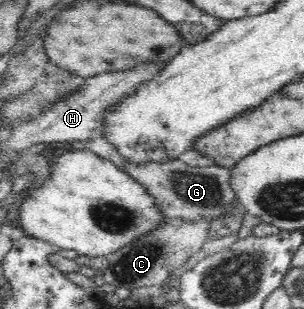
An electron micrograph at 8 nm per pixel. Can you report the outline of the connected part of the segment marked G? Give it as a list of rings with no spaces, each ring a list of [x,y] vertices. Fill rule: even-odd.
[[[181,159],[169,162],[145,162],[145,164],[133,164],[124,160],[125,172],[129,173],[135,181],[143,185],[149,191],[149,195],[155,199],[155,205],[164,219],[186,220],[195,222],[199,218],[219,218],[225,216],[235,202],[236,194],[230,183],[230,169],[220,167],[217,164],[204,167],[191,166]]]

